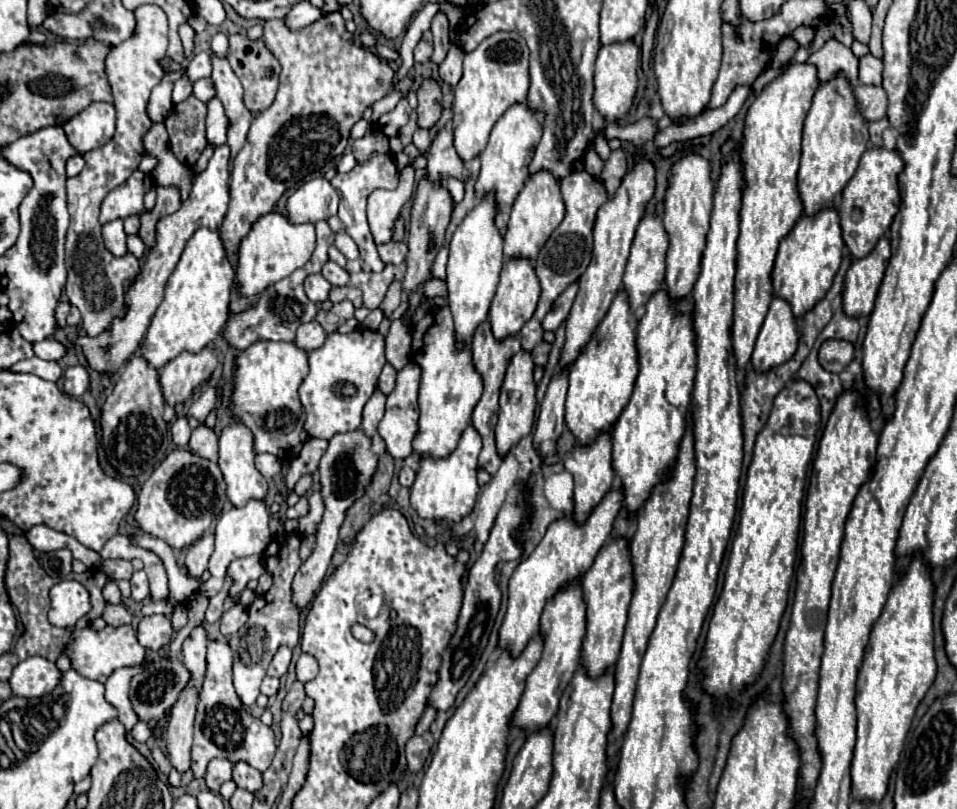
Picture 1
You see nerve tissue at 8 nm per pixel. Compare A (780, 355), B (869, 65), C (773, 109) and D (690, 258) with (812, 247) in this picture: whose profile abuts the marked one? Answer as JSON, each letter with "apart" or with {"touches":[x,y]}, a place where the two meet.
{"A":{"touches":[789,304]},"B":"apart","C":{"touches":[777,253]},"D":"apart"}

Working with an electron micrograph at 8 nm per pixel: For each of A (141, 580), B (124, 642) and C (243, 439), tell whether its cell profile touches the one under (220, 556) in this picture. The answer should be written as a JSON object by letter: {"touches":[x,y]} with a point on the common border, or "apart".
{"A":"apart","B":"apart","C":{"touches":[247,502]}}

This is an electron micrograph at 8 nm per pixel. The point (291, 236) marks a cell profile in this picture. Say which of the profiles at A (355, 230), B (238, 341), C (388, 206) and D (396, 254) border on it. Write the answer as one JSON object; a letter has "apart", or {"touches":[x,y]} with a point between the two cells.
{"A":"apart","B":{"touches":[282,278]},"C":"apart","D":"apart"}

